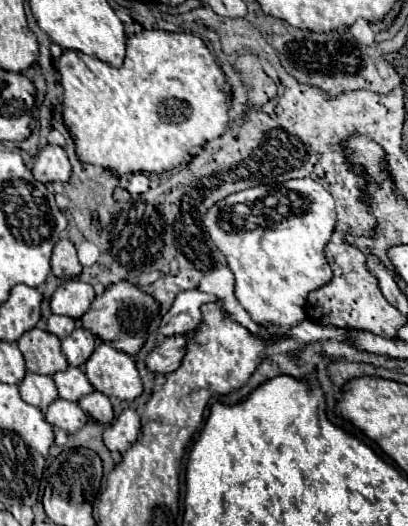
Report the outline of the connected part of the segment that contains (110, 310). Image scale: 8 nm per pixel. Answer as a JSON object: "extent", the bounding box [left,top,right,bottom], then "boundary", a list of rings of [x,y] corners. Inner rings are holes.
{"extent":[80,283,158,355],"boundary":[[[114,283],[110,285],[102,295],[98,295],[92,305],[90,305],[90,311],[84,313],[80,317],[82,321],[82,327],[84,329],[90,329],[94,335],[100,333],[100,335],[106,335],[106,341],[112,343],[112,347],[116,347],[118,351],[122,353],[128,353],[128,355],[136,355],[138,349],[142,347],[144,339],[146,339],[146,331],[148,331],[148,325],[152,321],[152,317],[158,313],[158,303],[146,295],[144,291],[140,291],[138,287],[134,287],[132,283]],[[128,315],[128,329],[124,329],[124,317]],[[100,325],[104,329],[110,329],[114,327],[114,331],[100,331]]]}

